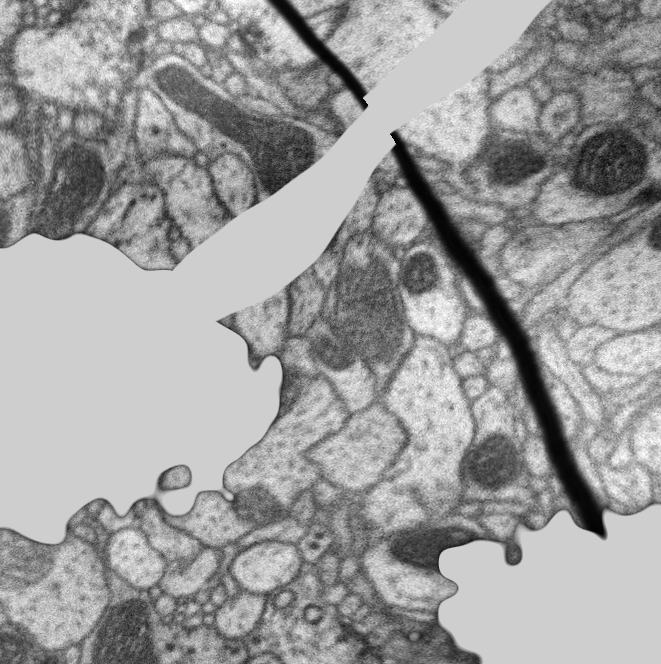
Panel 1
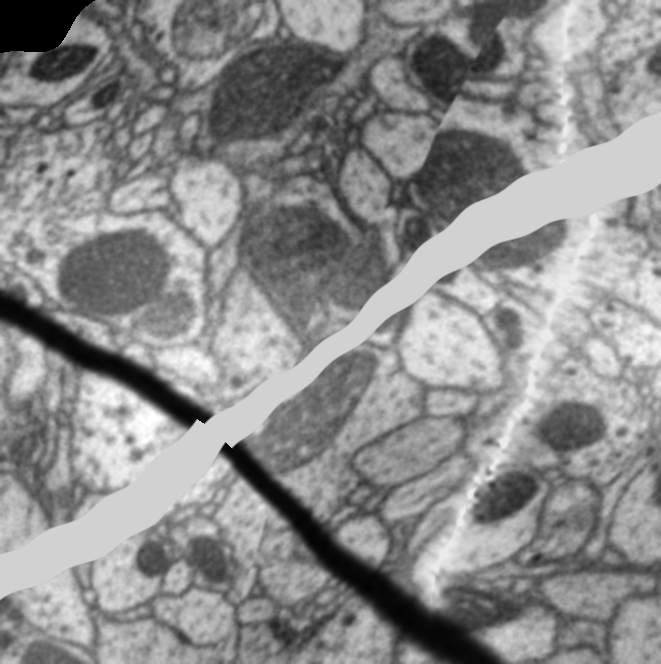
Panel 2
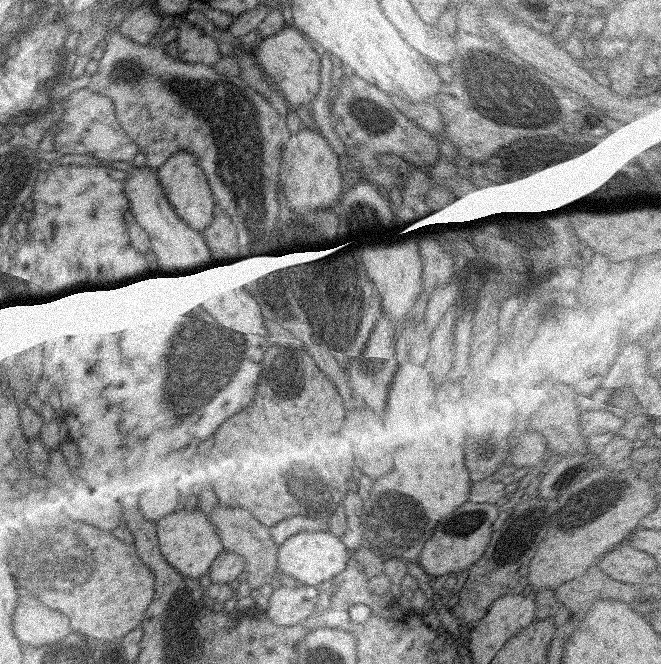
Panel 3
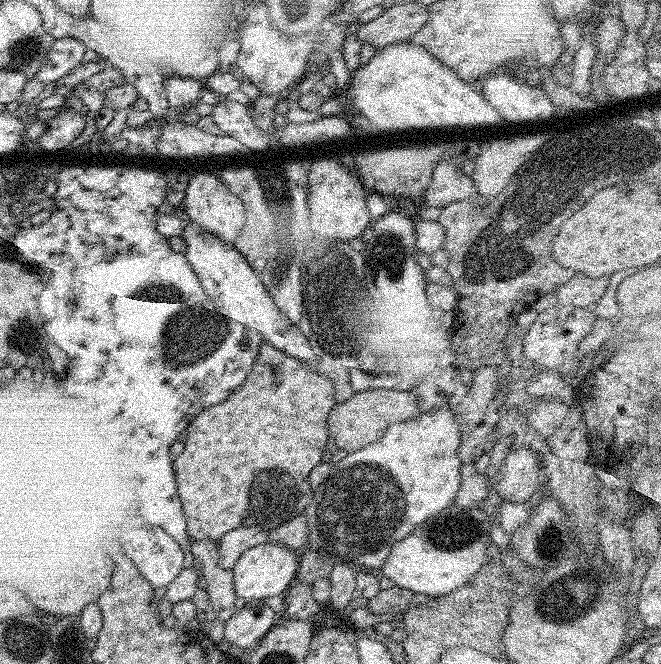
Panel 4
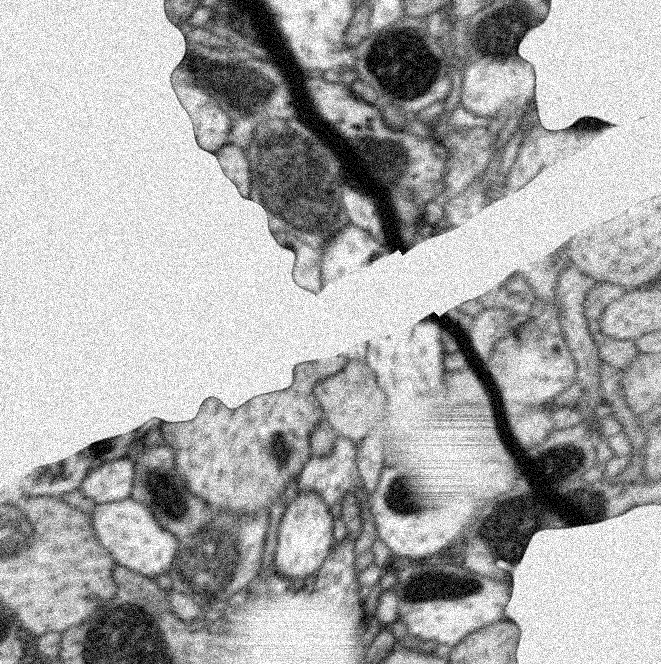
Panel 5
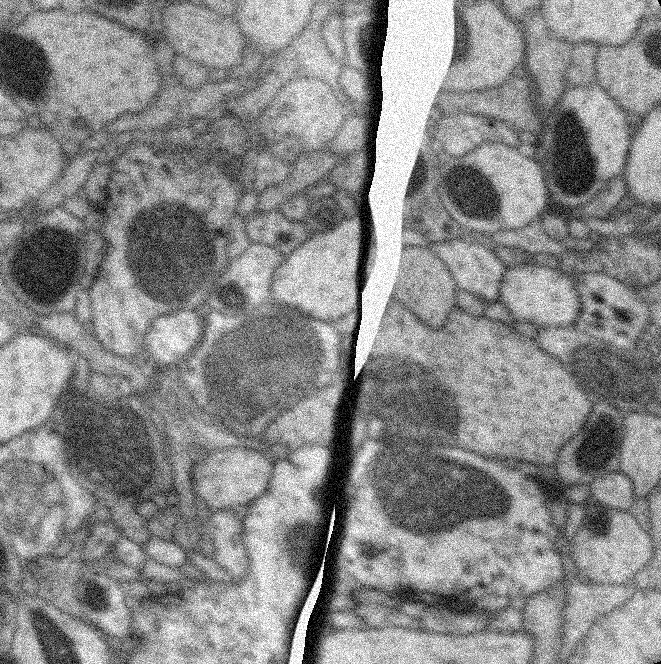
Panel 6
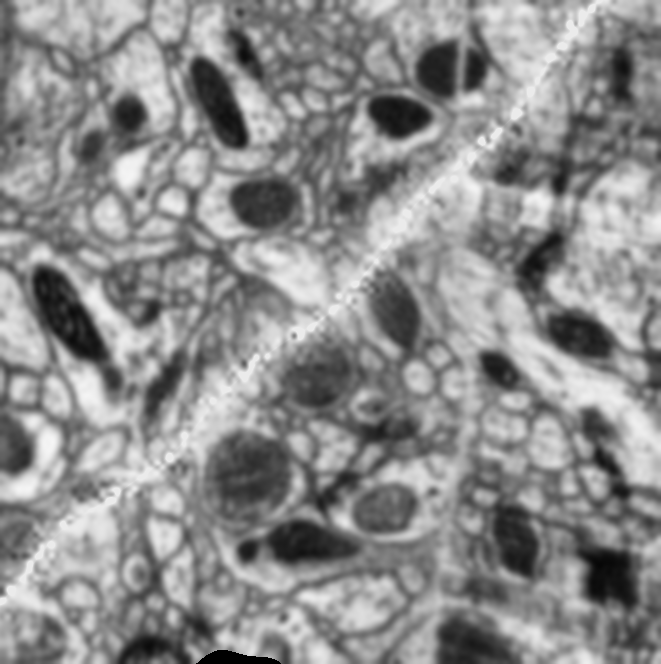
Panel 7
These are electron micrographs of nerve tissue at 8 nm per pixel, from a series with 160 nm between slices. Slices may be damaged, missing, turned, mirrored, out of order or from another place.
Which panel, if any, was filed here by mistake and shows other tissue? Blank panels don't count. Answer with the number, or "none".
7

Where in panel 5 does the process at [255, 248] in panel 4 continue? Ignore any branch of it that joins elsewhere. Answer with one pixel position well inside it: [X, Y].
[229, 165]

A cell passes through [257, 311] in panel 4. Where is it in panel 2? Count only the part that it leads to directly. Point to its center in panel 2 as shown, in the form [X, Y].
[51, 187]

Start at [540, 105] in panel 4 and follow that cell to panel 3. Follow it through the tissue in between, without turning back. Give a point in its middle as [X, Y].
[429, 42]

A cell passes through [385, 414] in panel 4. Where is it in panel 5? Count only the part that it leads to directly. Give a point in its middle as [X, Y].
[355, 398]

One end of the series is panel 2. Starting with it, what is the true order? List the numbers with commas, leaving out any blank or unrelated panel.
2, 6, 5, 1, 3, 4

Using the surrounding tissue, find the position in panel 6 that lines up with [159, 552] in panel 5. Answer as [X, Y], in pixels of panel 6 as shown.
[645, 417]

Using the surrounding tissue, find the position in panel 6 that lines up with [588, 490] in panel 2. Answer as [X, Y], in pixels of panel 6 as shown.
[451, 133]

